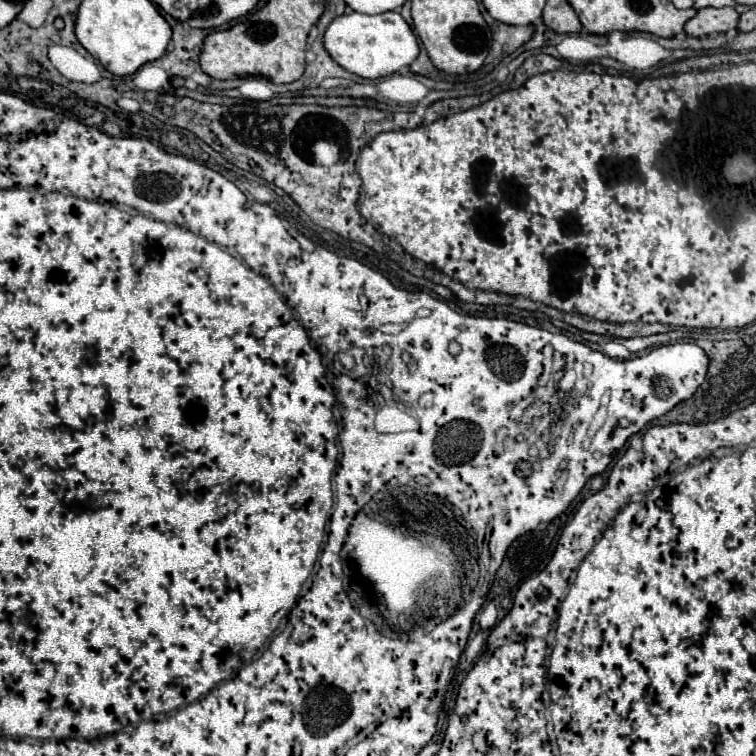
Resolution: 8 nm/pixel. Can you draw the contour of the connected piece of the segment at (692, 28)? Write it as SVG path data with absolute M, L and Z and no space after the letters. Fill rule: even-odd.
M701 8L697 14L685 24L685 32L689 36L707 36L713 32L727 32L737 28L739 14L735 8Z

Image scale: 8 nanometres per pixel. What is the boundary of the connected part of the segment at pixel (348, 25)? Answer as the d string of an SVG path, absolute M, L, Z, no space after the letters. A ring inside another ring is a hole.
M359 12L341 14L327 26L323 46L329 52L329 56L347 72L369 80L399 72L411 66L419 56L419 44L415 34L411 26L403 20L403 16L397 12L383 12L375 16Z

